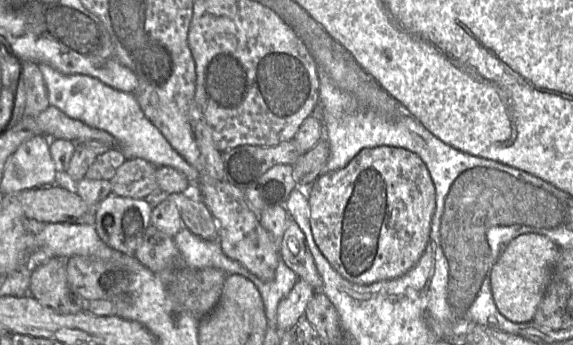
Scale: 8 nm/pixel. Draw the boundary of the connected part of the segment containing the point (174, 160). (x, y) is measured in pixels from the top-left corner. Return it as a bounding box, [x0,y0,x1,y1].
[40,64,200,196]

